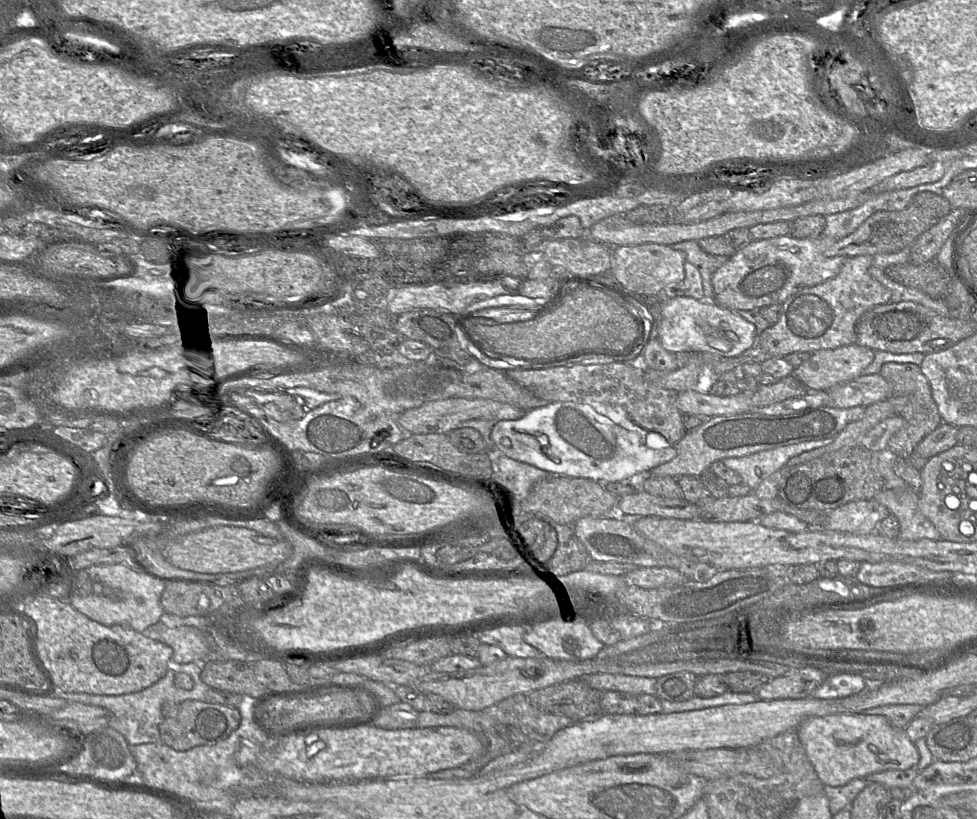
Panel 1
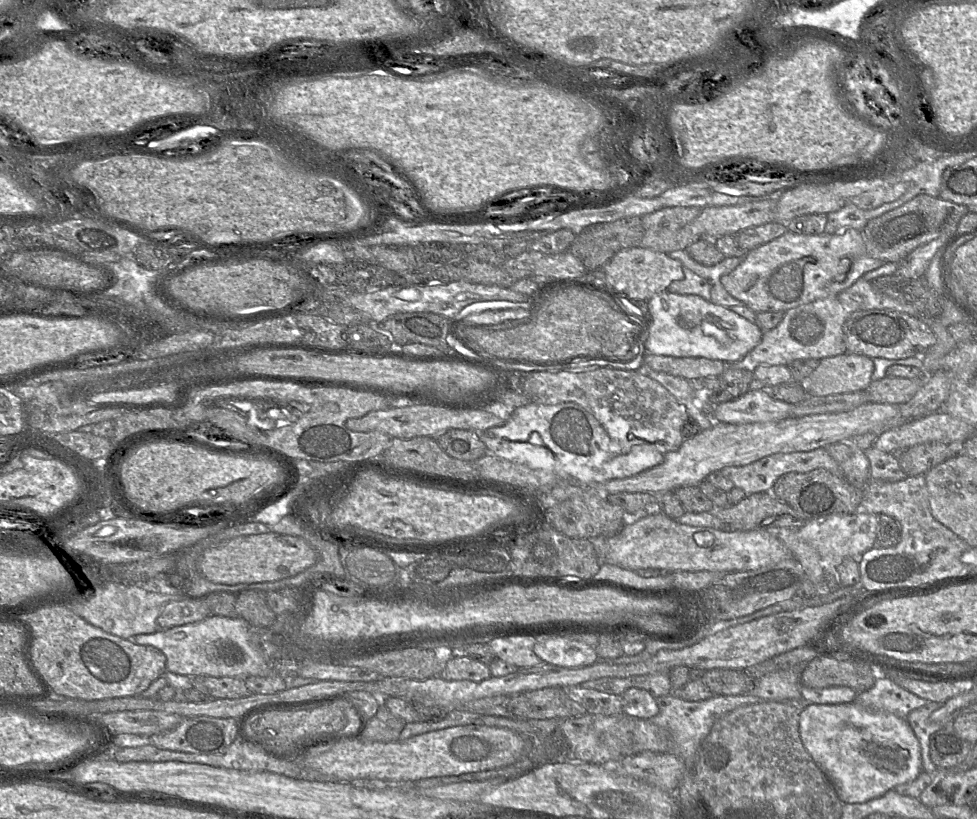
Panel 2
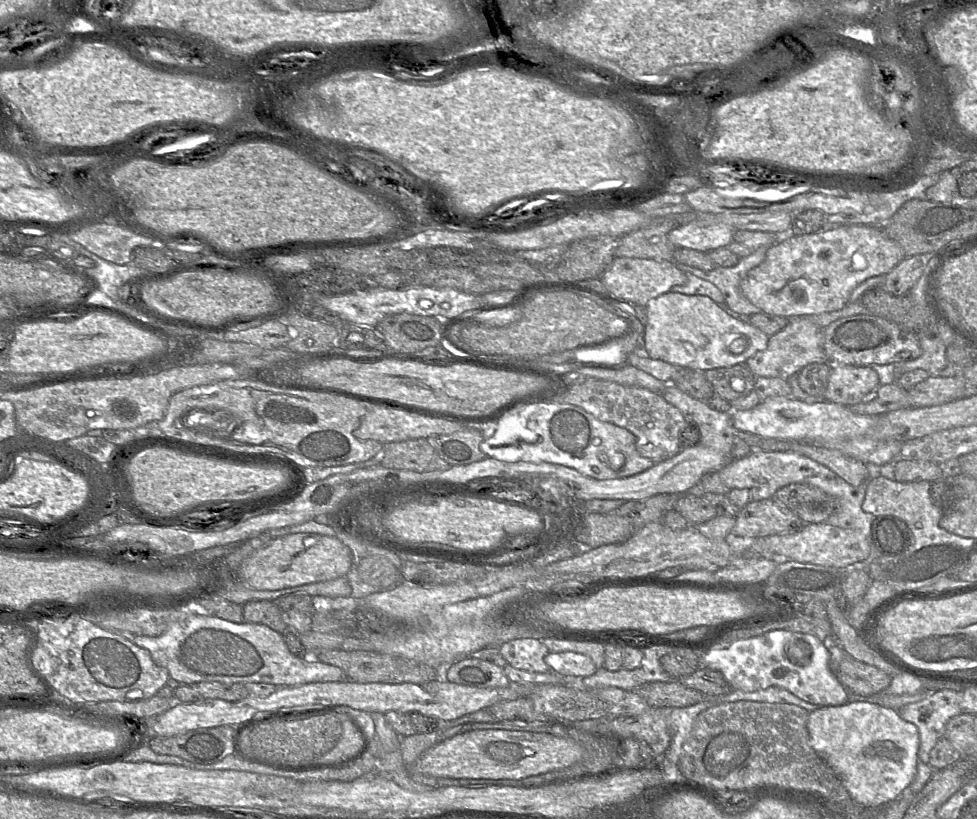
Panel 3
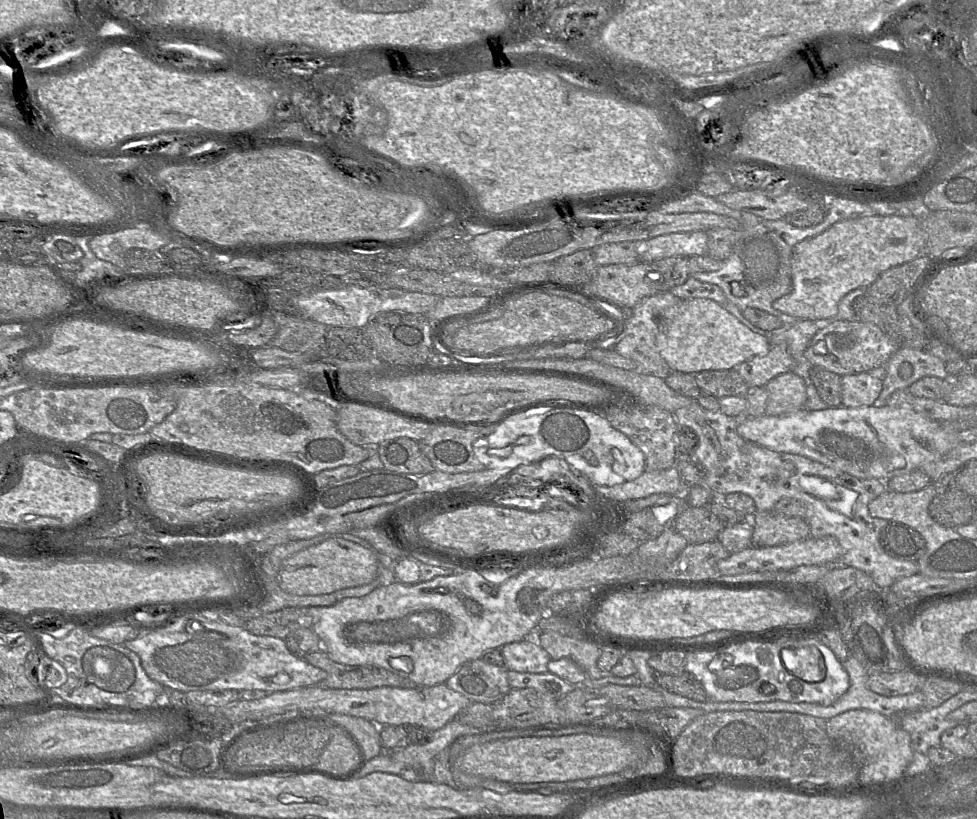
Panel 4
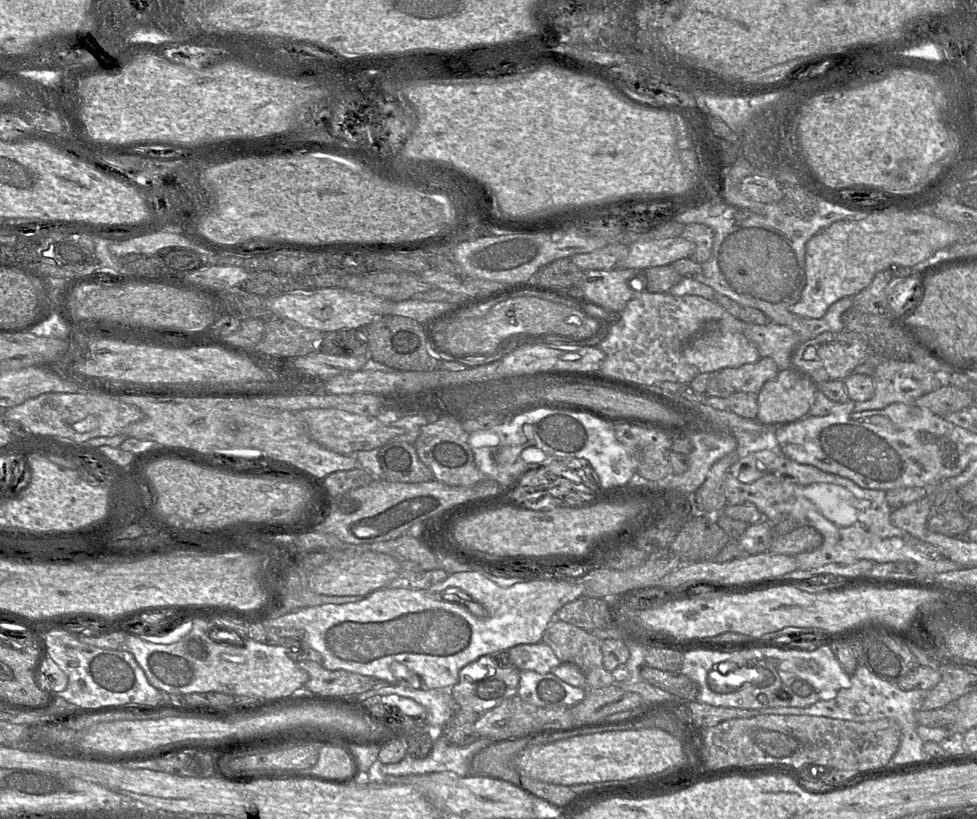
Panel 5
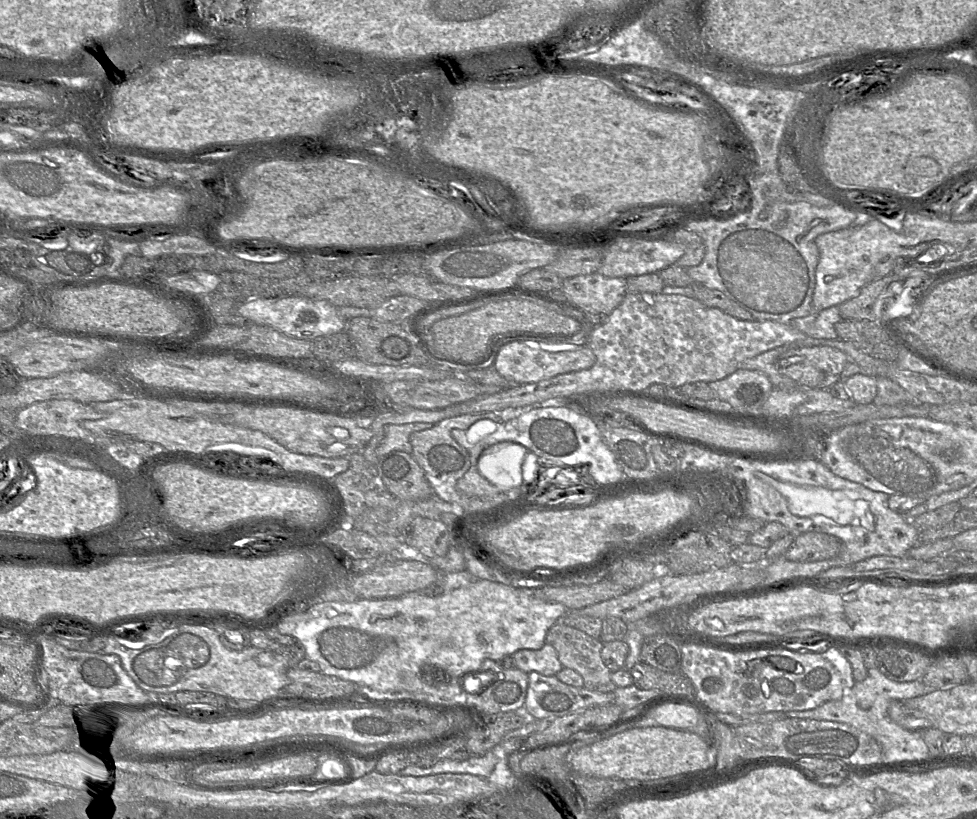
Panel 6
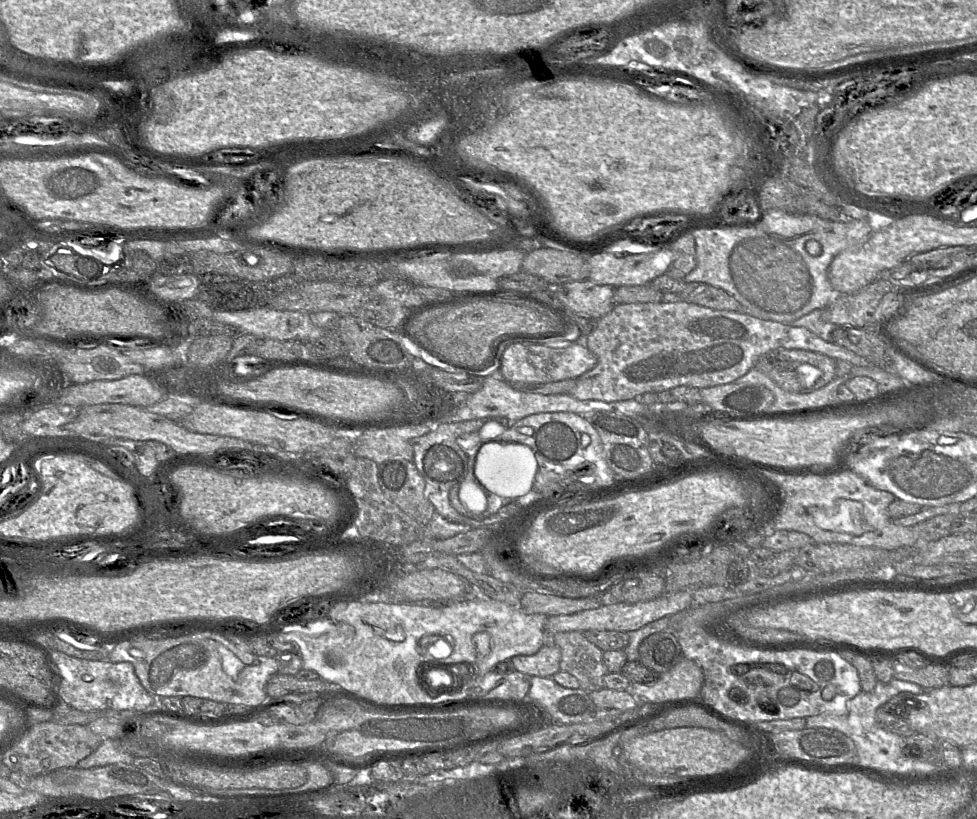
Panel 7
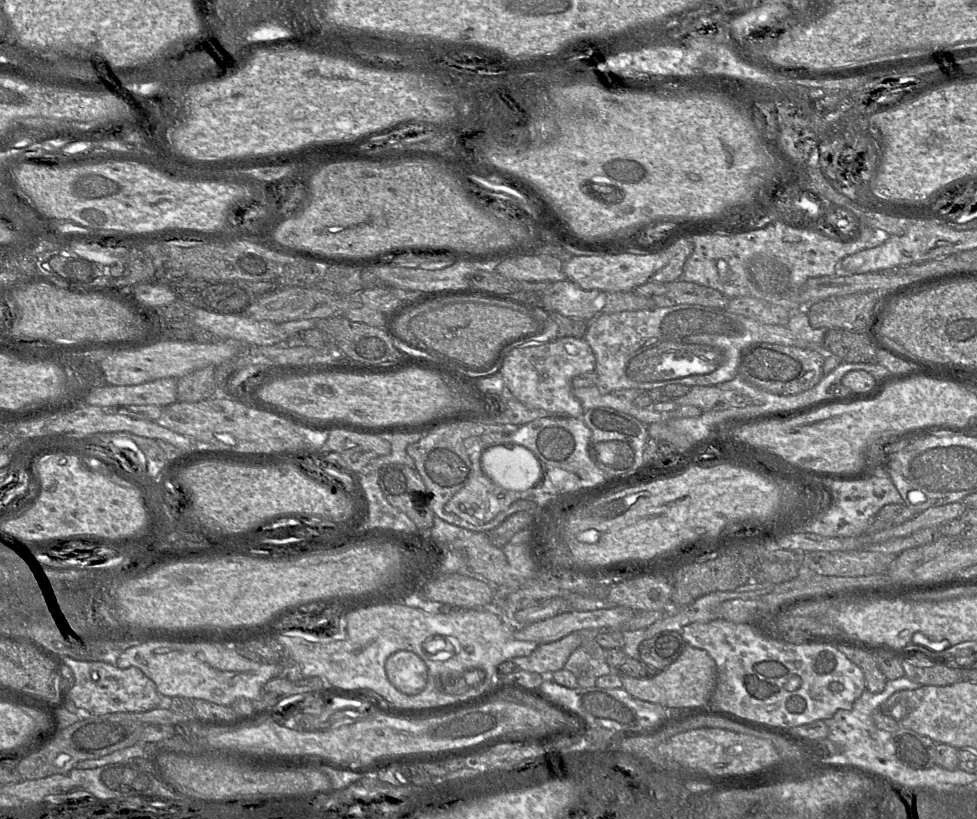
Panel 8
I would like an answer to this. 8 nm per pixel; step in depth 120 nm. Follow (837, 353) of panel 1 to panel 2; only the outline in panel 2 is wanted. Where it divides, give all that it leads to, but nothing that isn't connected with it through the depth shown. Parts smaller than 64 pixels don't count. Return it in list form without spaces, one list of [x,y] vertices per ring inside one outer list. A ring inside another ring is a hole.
[[[845,352],[821,359],[817,368],[804,378],[800,384],[807,396],[827,396],[865,391],[873,381],[873,371],[874,362],[870,357]]]

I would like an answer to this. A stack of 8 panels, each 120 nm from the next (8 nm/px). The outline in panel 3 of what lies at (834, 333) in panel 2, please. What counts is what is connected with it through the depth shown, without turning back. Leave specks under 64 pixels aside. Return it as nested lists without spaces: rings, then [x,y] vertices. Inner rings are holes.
[[[788,318],[788,324],[769,336],[767,348],[758,351],[745,363],[756,377],[778,377],[788,380],[811,363],[829,363],[823,347],[823,330],[808,318]]]

